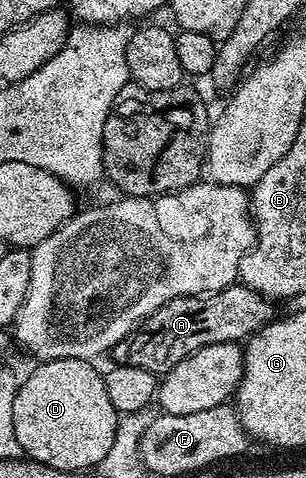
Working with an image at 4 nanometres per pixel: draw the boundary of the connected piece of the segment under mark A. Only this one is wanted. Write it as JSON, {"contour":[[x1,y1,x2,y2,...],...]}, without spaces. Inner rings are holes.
{"contour":[[241,283,229,285,219,293,207,293,200,297,177,297,164,303,135,328,128,340,117,346,116,353,132,367,144,367,144,371,156,374,168,372,180,359,208,347,212,343,245,342,258,330,275,320,275,302,269,297,252,291]]}

